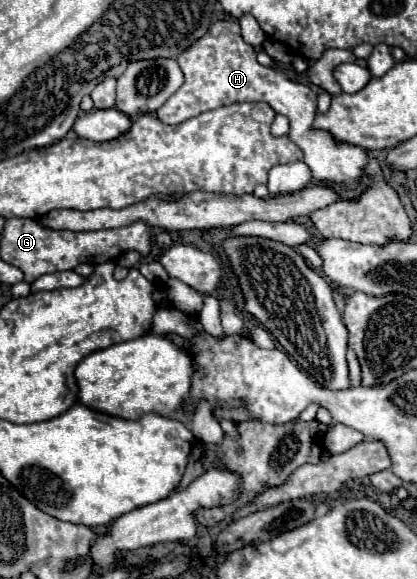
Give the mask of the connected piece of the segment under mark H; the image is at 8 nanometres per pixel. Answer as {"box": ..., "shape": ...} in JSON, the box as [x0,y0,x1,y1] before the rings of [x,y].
{"box":[157,20,367,188],"shape":[[[221,20],[213,22],[209,32],[197,40],[189,50],[185,50],[179,58],[179,68],[185,74],[183,86],[157,110],[157,116],[163,124],[181,124],[201,112],[229,106],[235,102],[267,102],[277,114],[289,118],[291,130],[289,138],[303,150],[305,164],[311,168],[313,178],[325,182],[329,186],[345,184],[353,188],[359,180],[365,164],[367,154],[353,144],[343,140],[335,140],[327,130],[313,128],[317,116],[317,94],[311,86],[287,80],[279,70],[261,66],[255,60],[253,46],[245,44],[239,32],[239,24],[235,20]]]}

